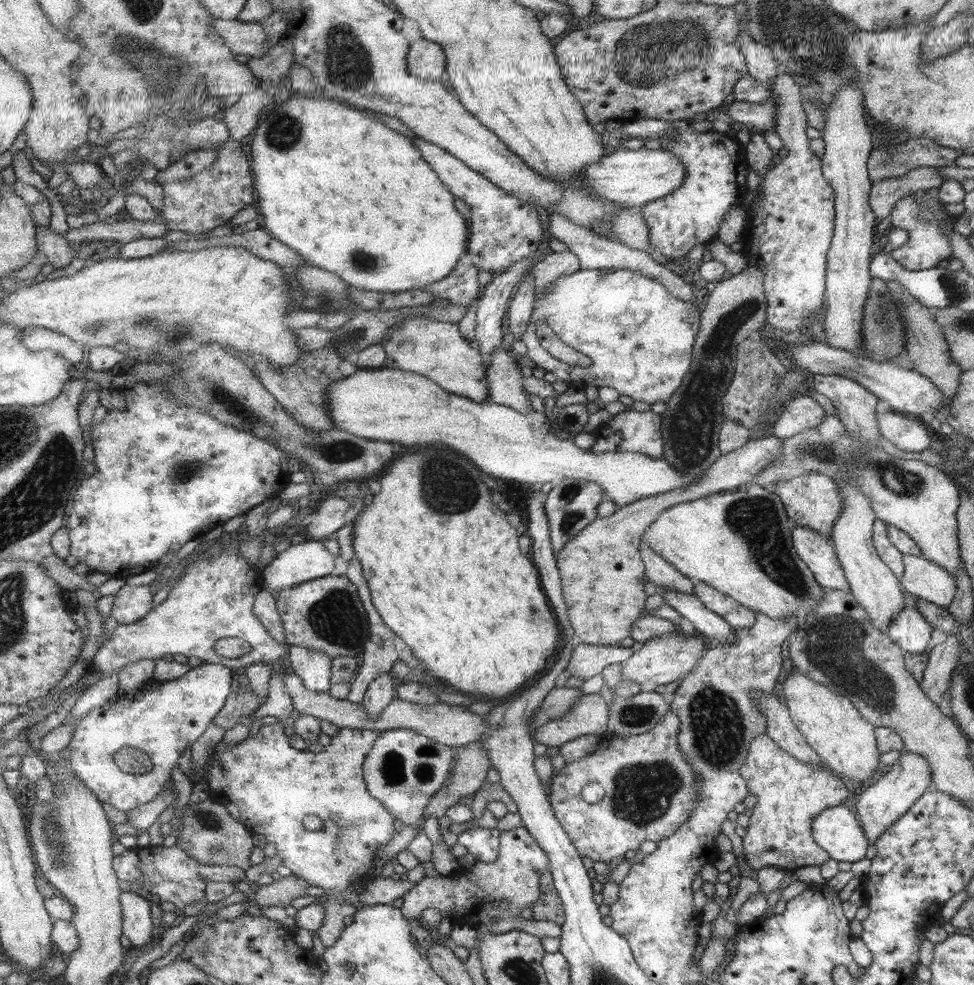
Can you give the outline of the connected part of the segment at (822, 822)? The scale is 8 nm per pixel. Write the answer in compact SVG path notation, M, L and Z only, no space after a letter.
M841 803L822 810L814 818L813 839L837 862L857 862L867 848L860 824Z

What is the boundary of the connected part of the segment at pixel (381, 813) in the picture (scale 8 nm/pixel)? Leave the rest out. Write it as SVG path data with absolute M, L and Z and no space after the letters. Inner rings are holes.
M285 658L270 664L269 668L272 674L267 702L255 712L255 718L266 722L259 734L245 739L233 748L222 741L216 744L206 768L209 798L226 806L231 816L239 822L246 823L253 835L261 834L267 843L274 844L276 854L282 858L282 864L288 867L293 875L303 878L309 887L327 889L317 902L324 908L324 917L322 925L316 930L319 940L326 949L338 940L342 930L346 928L343 918L353 915L356 911L355 906L348 902L350 896L343 891L355 881L355 878L361 878L364 883L373 878L368 876L368 866L374 858L374 852L380 846L388 844L396 832L393 829L394 817L378 799L369 793L362 775L363 761L366 760L366 755L370 753L377 740L378 732L349 727L338 728L335 736L330 737L331 743L327 744L321 752L293 748L289 744L288 727L283 722L276 721L282 718L287 720L294 709L292 698L285 688L285 676L292 670ZM308 814L315 814L322 820L320 830L307 830L303 826L303 820Z

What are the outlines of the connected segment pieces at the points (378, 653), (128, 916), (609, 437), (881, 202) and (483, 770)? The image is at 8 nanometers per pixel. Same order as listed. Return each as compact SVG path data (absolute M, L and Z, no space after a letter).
M387 639L382 641L377 650L362 654L359 666L350 683L349 693L346 699L355 704L361 704L364 692L367 686L373 682L377 674L390 673L393 662L397 659L397 653L393 646L393 640Z
M122 892L123 932L133 947L140 947L155 940L153 937L153 918L151 904L146 898L133 892Z
M623 411L614 414L610 420L595 427L590 434L594 442L589 451L593 454L604 452L638 452L655 460L662 458L664 442L662 438L662 418L649 411Z
M918 167L903 176L873 183L869 191L868 206L875 215L875 221L878 223L883 220L901 198L930 189L937 190L943 178L940 178L936 170L939 168Z
M479 743L455 747L455 755L457 760L453 771L450 772L453 774L444 782L445 787L441 786L427 803L422 822L427 817L441 818L445 810L457 803L459 798L473 795L485 782L490 760Z

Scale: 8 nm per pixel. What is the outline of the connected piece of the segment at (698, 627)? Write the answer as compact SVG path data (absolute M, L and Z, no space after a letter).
M659 588L658 593L677 615L686 618L698 634L703 634L708 641L715 641L718 644L731 644L735 642L733 630L727 625L727 621L721 619L713 611L703 607L695 594L685 594L673 589Z

